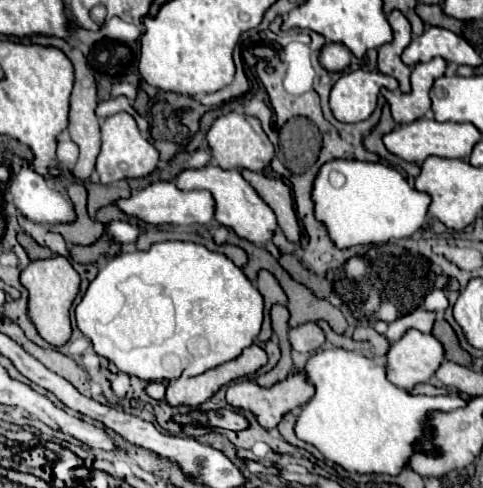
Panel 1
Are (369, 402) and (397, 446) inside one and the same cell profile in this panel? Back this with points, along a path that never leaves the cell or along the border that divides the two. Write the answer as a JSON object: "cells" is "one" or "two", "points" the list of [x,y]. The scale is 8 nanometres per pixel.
{"cells":"one","points":[[377,427]]}

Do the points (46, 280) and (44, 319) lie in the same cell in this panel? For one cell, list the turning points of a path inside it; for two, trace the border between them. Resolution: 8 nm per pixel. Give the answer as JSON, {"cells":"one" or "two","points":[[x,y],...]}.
{"cells":"one","points":[[42,300]]}

